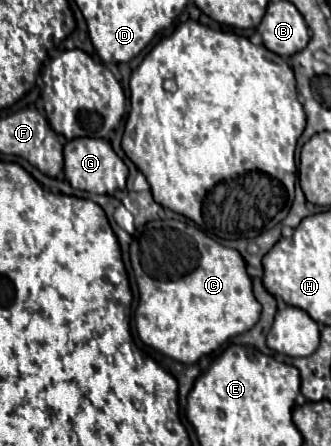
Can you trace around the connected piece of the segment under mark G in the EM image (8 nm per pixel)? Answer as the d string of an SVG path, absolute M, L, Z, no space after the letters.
M81 137L65 145L65 177L73 189L99 193L99 195L113 195L115 191L125 189L127 167L107 141Z

